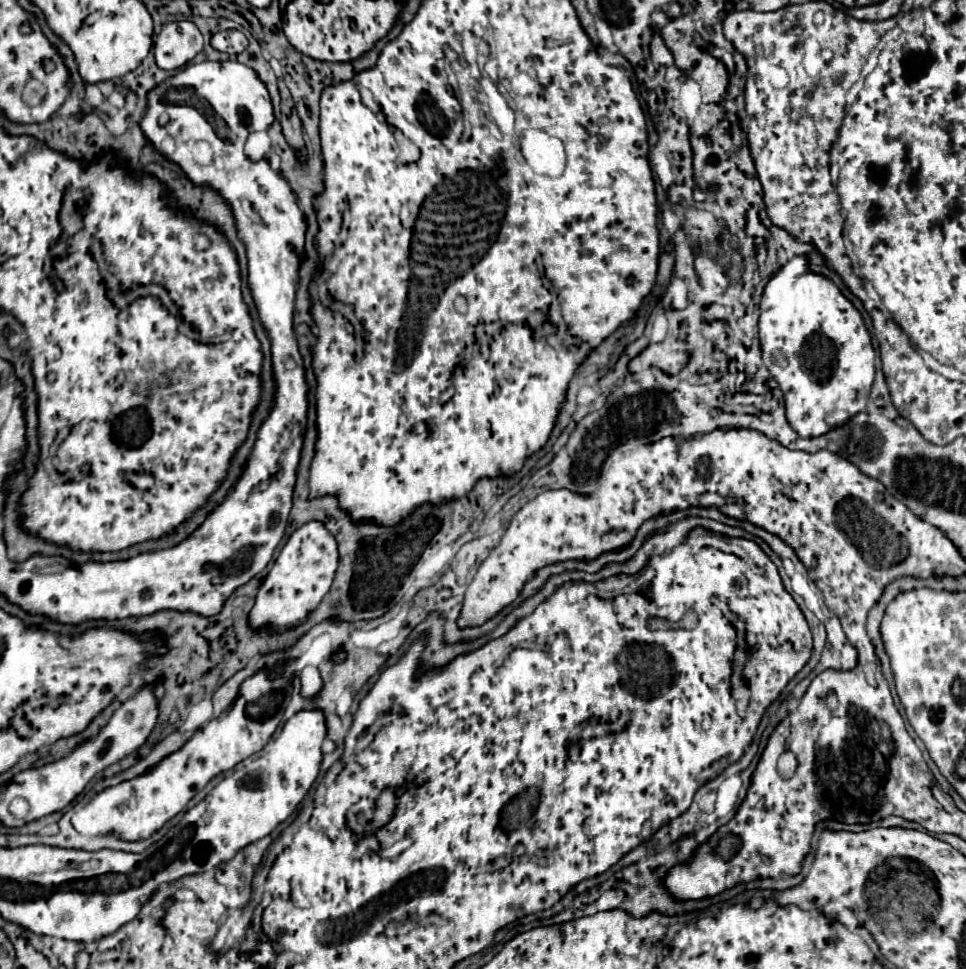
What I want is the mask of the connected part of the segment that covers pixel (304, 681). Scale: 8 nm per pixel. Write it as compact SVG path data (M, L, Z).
M305 666L301 670L299 678L301 678L301 692L299 692L301 698L311 700L311 698L315 698L321 692L323 680L321 680L321 674L319 674L319 670L315 666Z

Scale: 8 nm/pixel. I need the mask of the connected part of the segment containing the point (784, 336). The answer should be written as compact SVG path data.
M795 256L789 260L765 286L761 298L759 340L763 362L785 394L787 422L801 438L823 436L865 408L875 378L875 350L871 346L871 336L859 310L831 280L809 272L805 256Z

